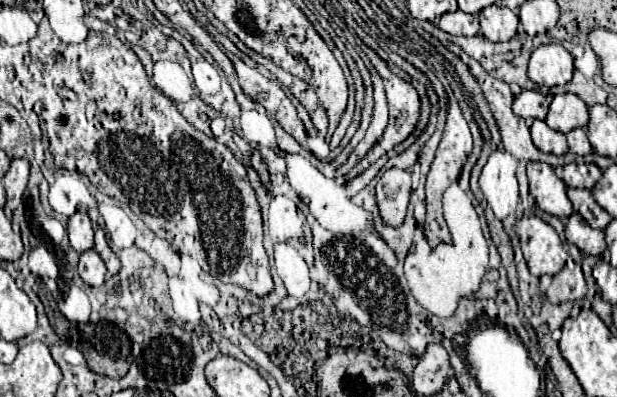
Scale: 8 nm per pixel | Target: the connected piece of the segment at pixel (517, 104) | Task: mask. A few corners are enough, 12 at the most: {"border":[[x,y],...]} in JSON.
{"border":[[523,90],[513,102],[521,118],[545,120],[549,98]]}

